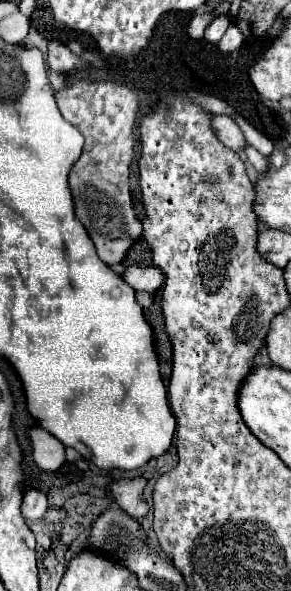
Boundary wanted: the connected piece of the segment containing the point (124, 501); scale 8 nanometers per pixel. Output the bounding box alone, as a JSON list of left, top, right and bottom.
[111,477,149,519]

